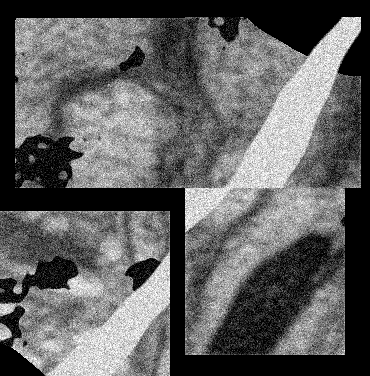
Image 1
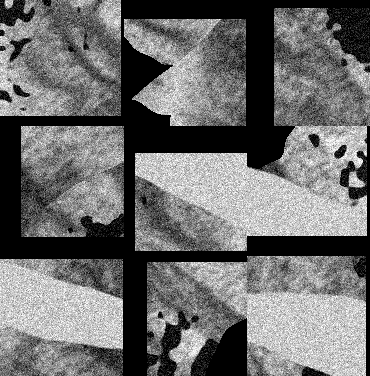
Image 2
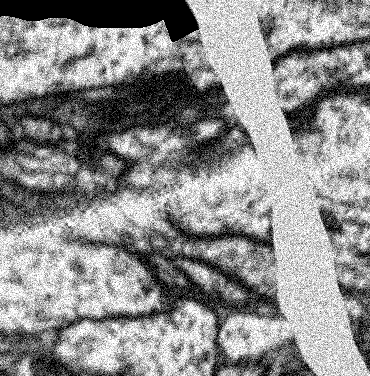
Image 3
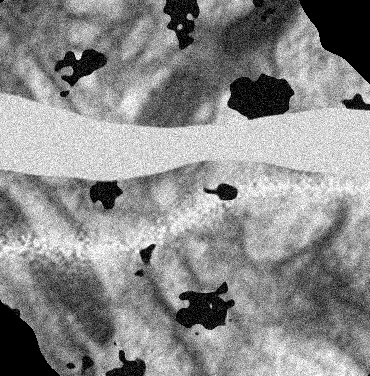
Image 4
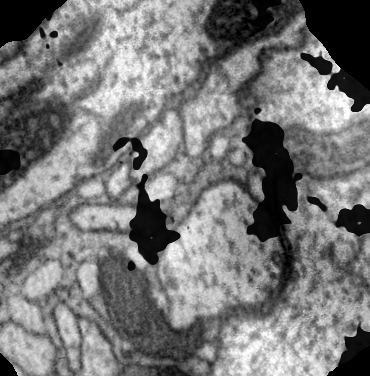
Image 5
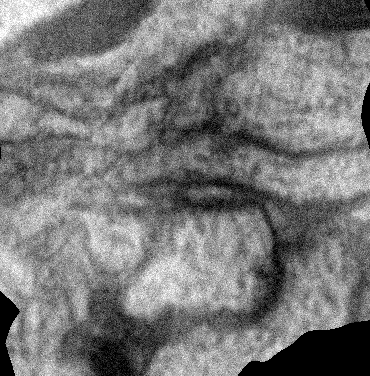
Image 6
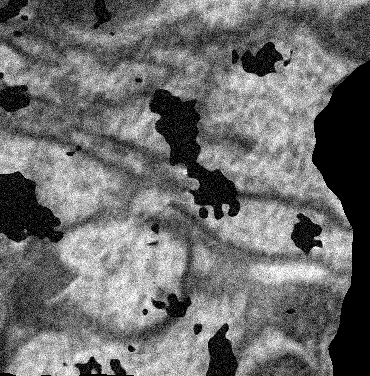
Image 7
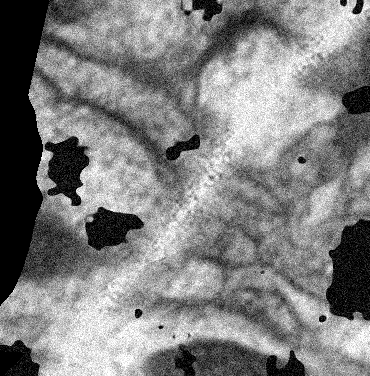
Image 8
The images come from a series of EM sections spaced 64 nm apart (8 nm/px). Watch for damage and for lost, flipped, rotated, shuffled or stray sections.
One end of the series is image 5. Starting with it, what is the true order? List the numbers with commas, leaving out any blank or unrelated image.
5, 4, 1, 8, 6, 7, 2, 3

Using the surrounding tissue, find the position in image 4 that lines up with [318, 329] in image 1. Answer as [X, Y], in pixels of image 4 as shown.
[21, 301]

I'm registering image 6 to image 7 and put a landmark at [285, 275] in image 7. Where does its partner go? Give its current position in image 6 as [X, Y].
[368, 215]

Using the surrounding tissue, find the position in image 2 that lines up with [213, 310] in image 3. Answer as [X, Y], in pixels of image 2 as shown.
[98, 18]

